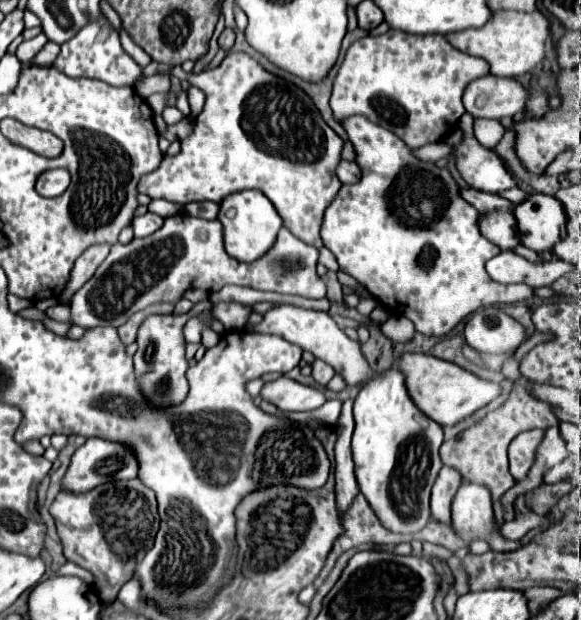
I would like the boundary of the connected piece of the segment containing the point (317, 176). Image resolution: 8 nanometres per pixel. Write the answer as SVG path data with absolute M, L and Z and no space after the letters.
M229 52L217 68L209 68L199 74L184 73L186 72L181 66L175 66L168 72L170 76L187 80L191 86L199 88L205 94L205 106L195 118L193 134L181 142L181 152L177 156L165 156L157 170L145 174L139 180L137 190L141 194L147 194L149 198L189 204L201 200L221 202L225 196L237 190L255 188L261 190L273 202L285 228L289 228L299 240L321 248L323 242L319 236L319 228L323 222L323 214L341 188L335 170L341 162L343 140L321 120L321 114L311 102L311 98L297 86L263 70L251 56L243 52Z

